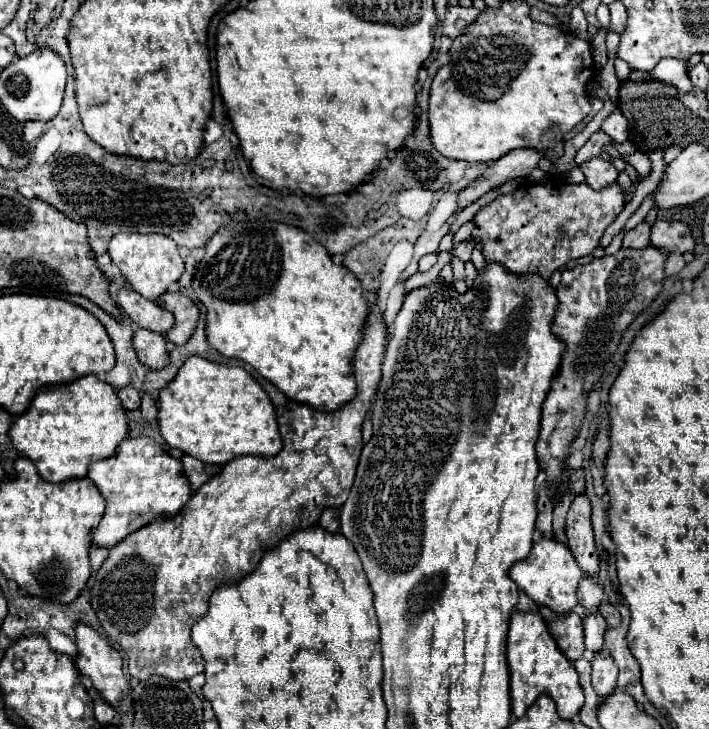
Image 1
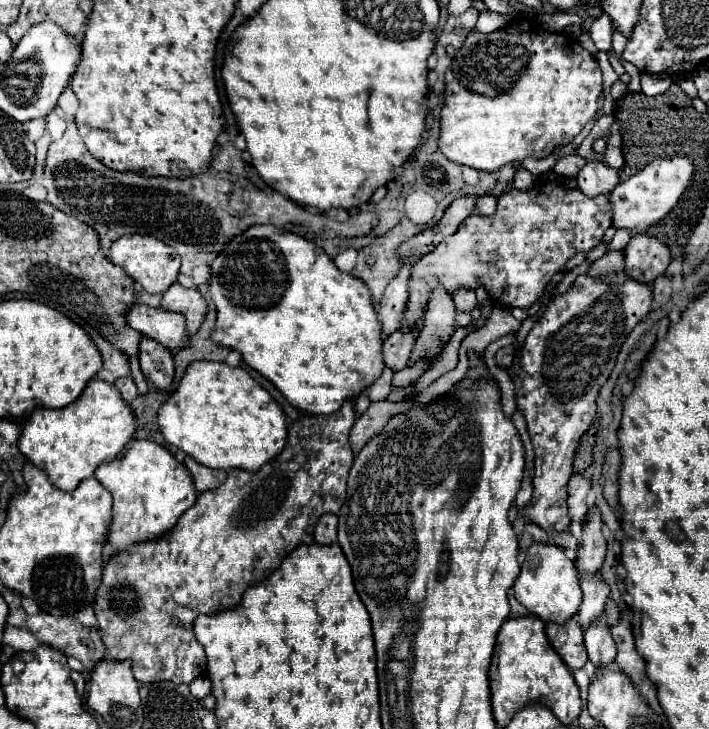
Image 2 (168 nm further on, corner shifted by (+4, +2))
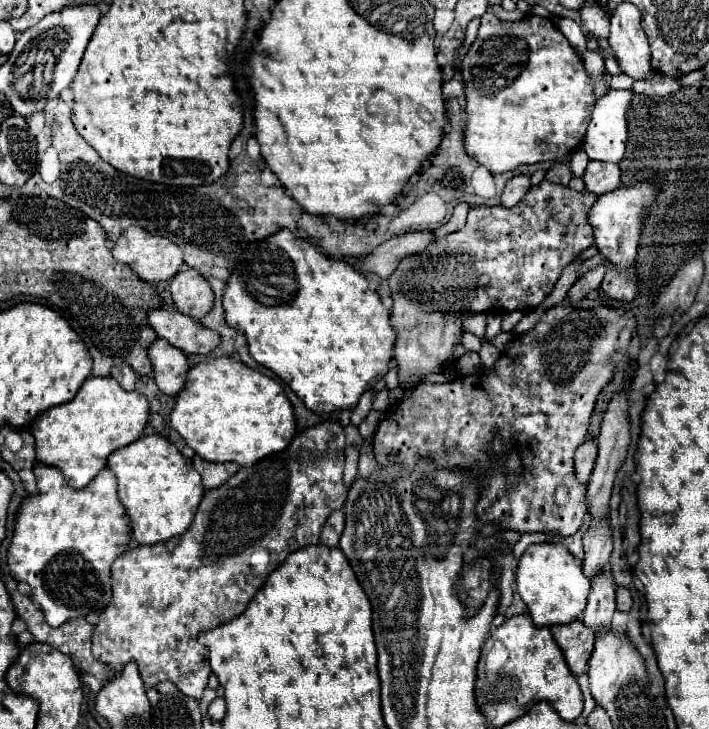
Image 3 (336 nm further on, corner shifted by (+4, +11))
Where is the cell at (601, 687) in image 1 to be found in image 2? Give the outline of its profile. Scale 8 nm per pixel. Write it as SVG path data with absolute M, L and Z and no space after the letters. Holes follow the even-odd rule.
M603 620L591 622L591 626L585 628L585 648L587 648L589 660L597 668L615 664L615 642L611 638L609 626Z

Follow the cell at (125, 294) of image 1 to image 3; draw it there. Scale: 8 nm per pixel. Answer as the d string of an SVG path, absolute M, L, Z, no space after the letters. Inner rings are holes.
M149 309L147 321L161 339L167 339L171 345L183 353L209 353L217 347L219 335L211 329L205 329L199 321L179 313L175 309Z

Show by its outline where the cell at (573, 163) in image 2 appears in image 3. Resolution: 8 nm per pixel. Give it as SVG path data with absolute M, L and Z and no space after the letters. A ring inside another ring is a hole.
M555 163L555 165L547 171L545 179L553 181L553 183L563 183L563 185L567 185L569 179L571 179L571 175L573 175L573 173L571 173L569 163Z

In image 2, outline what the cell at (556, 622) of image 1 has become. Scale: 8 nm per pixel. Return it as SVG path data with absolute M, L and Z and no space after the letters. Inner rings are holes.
M575 620L565 624L547 624L547 638L569 670L579 670L587 664L589 658L583 646L583 630Z

